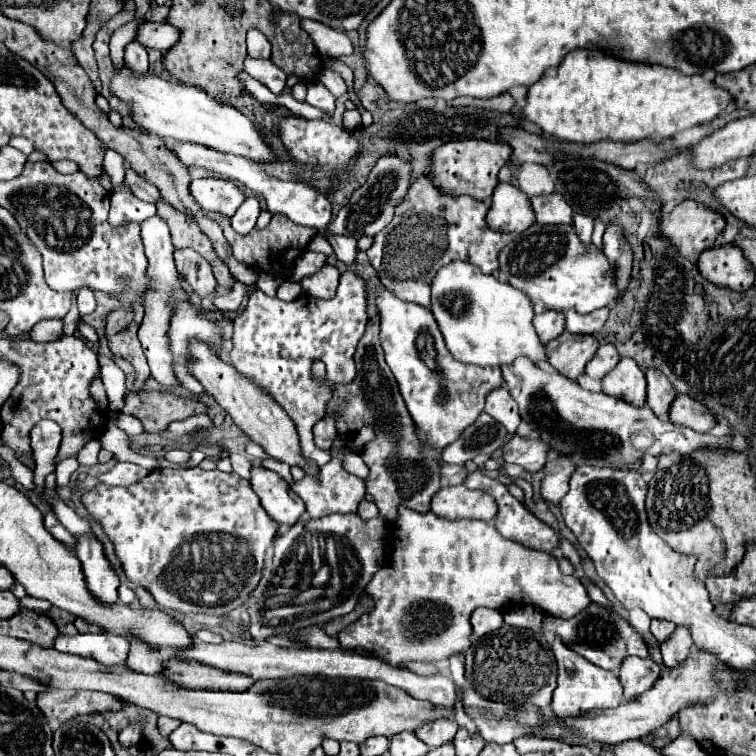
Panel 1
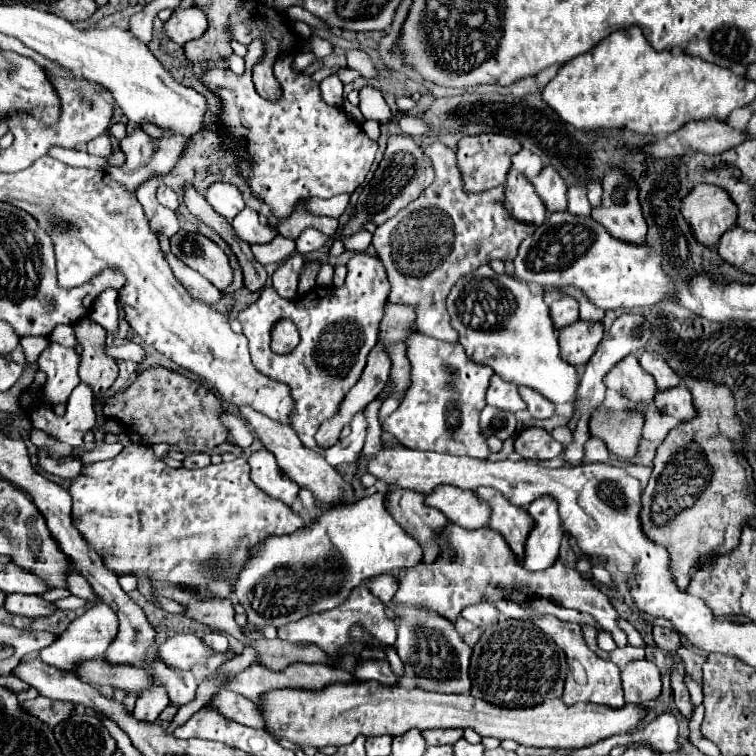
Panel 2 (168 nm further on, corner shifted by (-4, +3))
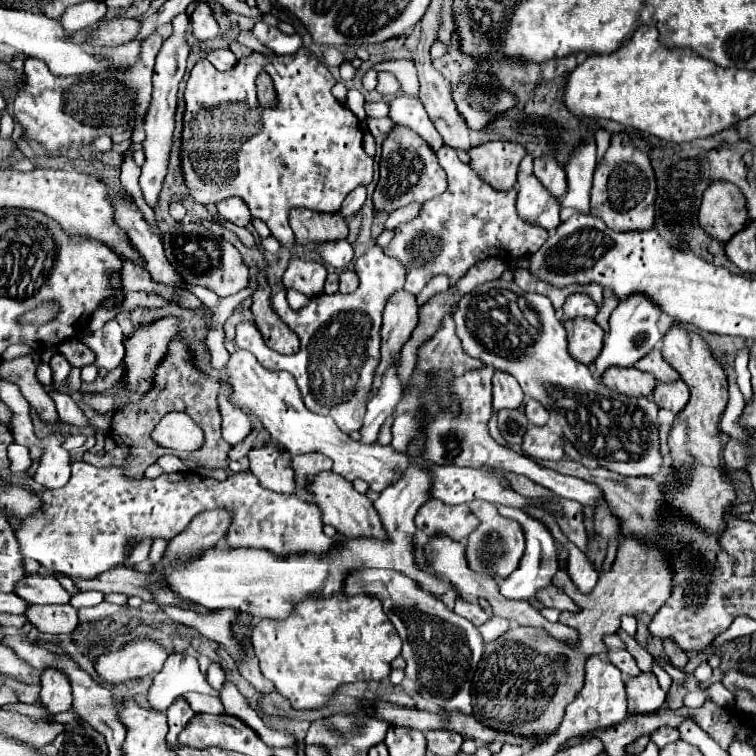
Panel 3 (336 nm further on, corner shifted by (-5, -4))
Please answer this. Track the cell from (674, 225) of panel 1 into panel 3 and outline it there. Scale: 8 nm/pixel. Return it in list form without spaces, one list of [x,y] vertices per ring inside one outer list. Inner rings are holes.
[[[728,182],[710,184],[700,202],[700,220],[712,228],[716,240],[726,244],[748,222],[742,192]]]

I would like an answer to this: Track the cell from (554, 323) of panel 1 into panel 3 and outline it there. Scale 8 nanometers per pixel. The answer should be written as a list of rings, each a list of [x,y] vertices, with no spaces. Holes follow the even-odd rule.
[[[572,294],[568,302],[562,306],[562,320],[572,320],[572,318],[594,318],[598,312],[596,304],[590,300],[586,294]]]

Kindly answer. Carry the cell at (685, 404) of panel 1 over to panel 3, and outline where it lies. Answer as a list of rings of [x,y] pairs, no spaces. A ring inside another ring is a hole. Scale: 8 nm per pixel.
[[[682,380],[672,384],[658,382],[652,392],[652,400],[658,404],[658,408],[666,408],[674,414],[678,414],[688,404],[688,398],[690,398],[688,386]]]

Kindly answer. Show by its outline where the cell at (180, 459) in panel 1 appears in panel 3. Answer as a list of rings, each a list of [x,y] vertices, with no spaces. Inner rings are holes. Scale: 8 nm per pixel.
[[[162,456],[158,458],[158,464],[162,466],[164,472],[188,472],[188,466],[176,456]]]

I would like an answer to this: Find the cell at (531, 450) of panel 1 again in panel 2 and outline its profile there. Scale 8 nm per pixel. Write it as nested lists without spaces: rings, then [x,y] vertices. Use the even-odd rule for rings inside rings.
[[[527,427],[515,441],[515,453],[523,459],[553,459],[563,451],[561,443],[557,443],[545,429]]]

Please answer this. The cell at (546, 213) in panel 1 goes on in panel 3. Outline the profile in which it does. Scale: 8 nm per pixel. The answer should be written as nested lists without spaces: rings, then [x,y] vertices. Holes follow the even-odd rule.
[[[536,158],[534,160],[534,176],[546,186],[546,190],[560,198],[566,192],[566,172],[552,158]]]

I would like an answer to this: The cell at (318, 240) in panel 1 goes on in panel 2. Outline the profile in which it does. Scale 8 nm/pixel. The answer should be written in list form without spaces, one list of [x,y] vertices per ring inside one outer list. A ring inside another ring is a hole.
[[[362,230],[352,236],[343,238],[346,250],[357,252],[365,251],[372,241],[372,234],[367,230]]]

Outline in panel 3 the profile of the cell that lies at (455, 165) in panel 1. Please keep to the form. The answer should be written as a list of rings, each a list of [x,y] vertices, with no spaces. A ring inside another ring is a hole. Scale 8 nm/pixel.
[[[486,142],[468,150],[470,168],[492,188],[510,190],[516,184],[520,160],[526,156],[524,146],[516,142]]]

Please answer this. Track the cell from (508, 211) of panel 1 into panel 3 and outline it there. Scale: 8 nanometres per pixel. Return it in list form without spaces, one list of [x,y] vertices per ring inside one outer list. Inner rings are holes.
[[[518,174],[518,198],[516,210],[526,222],[538,224],[544,230],[556,230],[560,224],[558,200],[546,192],[546,188],[530,174]]]

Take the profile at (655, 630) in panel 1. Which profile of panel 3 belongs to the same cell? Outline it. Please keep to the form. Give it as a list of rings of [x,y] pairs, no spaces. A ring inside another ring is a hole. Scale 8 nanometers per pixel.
[[[666,638],[666,640],[662,640],[662,644],[664,644],[664,654],[668,656],[668,660],[670,660],[672,666],[682,668],[682,666],[688,662],[686,652],[684,652],[680,646],[676,646],[674,640],[668,640],[668,638]]]

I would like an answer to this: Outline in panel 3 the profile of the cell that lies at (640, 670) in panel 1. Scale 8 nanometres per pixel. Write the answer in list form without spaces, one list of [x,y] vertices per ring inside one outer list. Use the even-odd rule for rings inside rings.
[[[642,672],[626,682],[626,694],[628,694],[628,712],[630,714],[656,712],[666,700],[666,694],[658,686],[656,676],[642,674]]]

